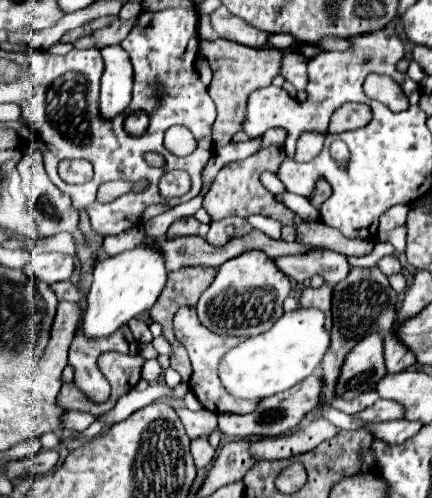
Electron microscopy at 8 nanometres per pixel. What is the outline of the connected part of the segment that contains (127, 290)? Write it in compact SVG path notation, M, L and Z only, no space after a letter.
M148 242L138 244L134 250L102 260L94 270L94 282L88 292L84 334L90 338L110 336L118 326L126 324L144 310L150 310L166 284L168 272L164 264L164 252L158 250L156 244Z

